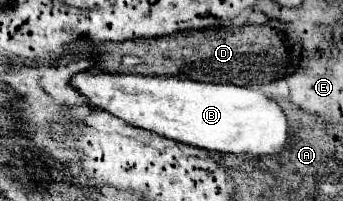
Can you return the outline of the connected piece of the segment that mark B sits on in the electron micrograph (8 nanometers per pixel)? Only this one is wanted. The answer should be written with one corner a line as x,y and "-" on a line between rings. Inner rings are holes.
78,72
72,84
100,110
106,110
130,126
190,146
232,154
280,154
288,142
288,118
280,104
254,88
200,84
174,76
132,76

